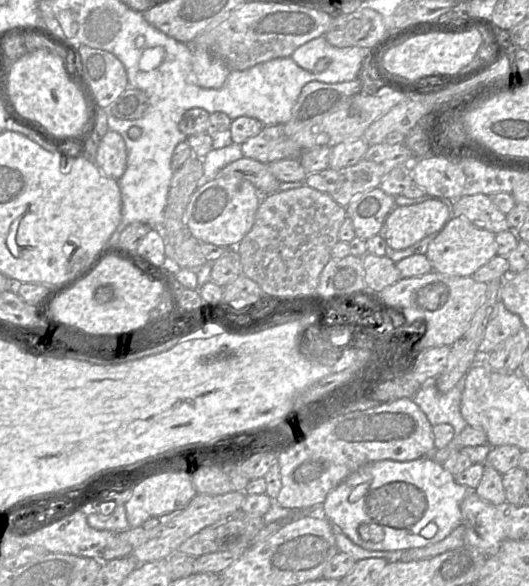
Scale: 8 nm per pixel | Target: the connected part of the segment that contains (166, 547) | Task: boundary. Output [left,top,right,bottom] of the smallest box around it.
[127,491,245,564]

